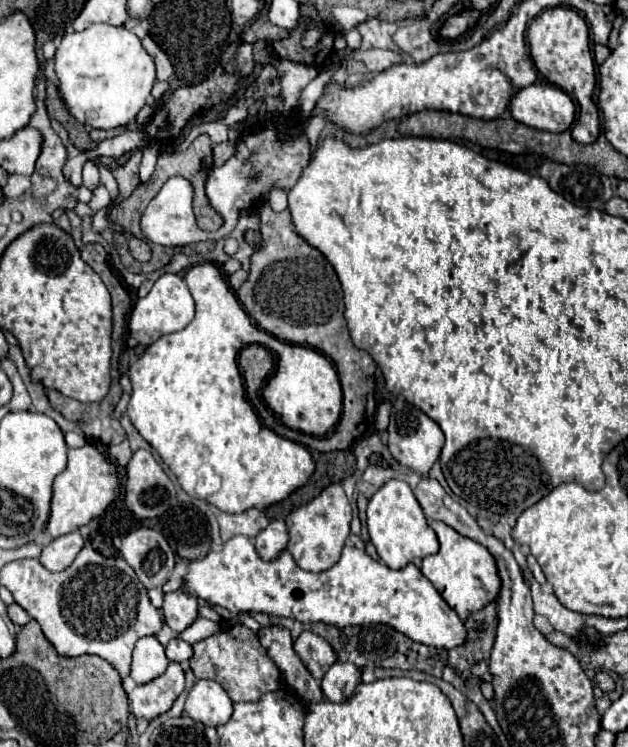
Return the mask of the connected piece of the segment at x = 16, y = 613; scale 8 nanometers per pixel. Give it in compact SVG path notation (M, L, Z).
M11 604L11 606L7 608L7 614L9 614L11 622L17 624L17 626L25 626L25 624L31 620L31 618L27 616L27 612L25 612L19 604Z

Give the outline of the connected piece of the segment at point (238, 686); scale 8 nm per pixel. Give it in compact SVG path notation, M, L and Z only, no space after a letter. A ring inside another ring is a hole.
M233 626L225 632L213 634L201 642L193 644L195 654L189 664L197 680L215 680L219 682L233 702L257 702L261 694L271 690L281 690L283 674L277 664L269 658L265 648L259 644L253 630L247 626Z

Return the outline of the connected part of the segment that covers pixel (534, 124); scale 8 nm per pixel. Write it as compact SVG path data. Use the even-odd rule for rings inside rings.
M531 84L517 90L509 104L509 112L525 126L547 132L563 132L573 124L575 104L557 86Z

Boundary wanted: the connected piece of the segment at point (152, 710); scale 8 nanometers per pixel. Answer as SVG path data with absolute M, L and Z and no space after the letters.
M169 664L167 672L143 686L137 686L129 698L131 698L131 712L133 716L143 716L149 722L161 714L165 714L177 696L185 688L185 674L179 664Z

